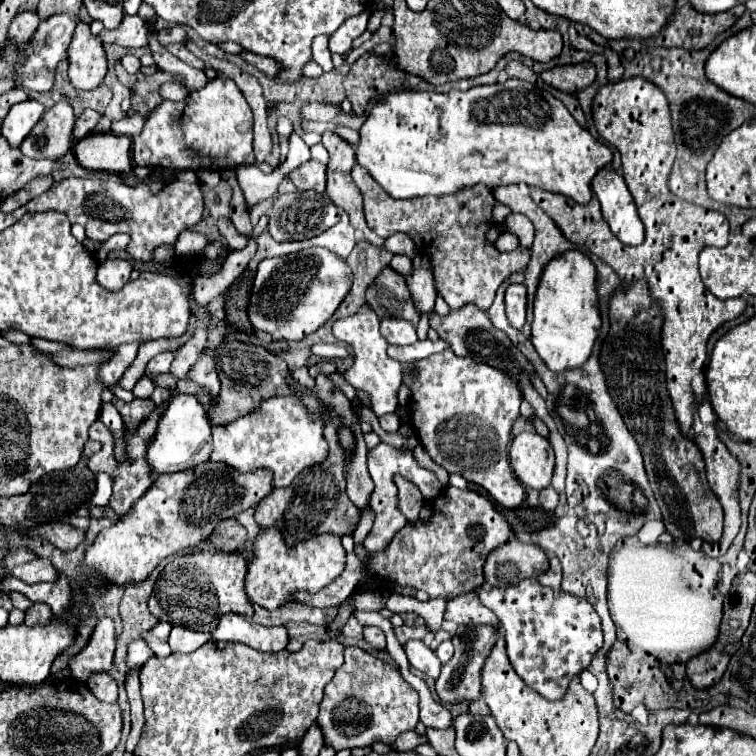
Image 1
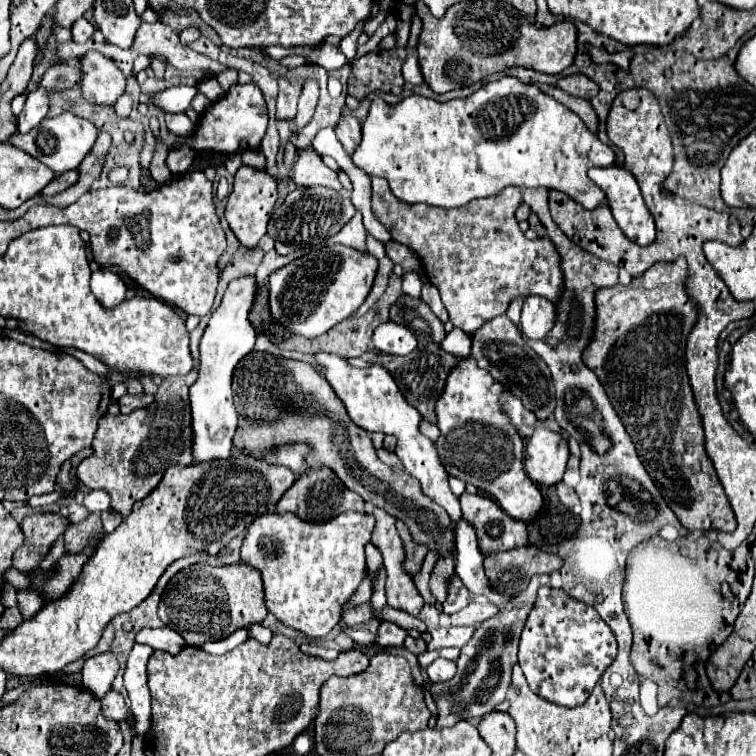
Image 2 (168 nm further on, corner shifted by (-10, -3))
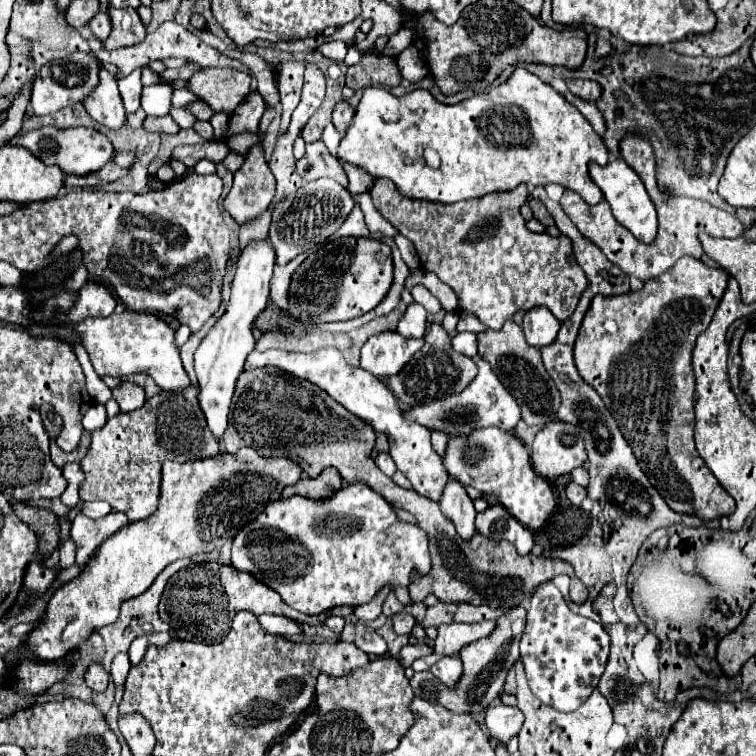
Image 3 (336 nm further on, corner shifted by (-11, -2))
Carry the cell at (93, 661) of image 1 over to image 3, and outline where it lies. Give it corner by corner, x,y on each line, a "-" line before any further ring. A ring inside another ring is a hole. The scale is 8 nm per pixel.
90,662
88,670
86,670
86,676
84,676
84,682
94,690
94,692
104,692
106,686
108,686
108,672
104,670
104,666
100,662

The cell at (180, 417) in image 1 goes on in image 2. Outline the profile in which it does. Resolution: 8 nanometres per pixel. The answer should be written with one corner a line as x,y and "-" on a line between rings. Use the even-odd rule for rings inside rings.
253,275
233,279
227,285
221,305
211,313
207,329
199,343
199,377
189,389
193,411
193,457
195,461
213,461
231,457
231,439
237,429
237,411
233,407
231,379
237,363
247,357
255,347
255,329
247,315
257,295
257,279

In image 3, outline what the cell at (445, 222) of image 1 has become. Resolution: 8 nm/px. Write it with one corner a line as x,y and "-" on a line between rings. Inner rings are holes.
378,178
370,190
376,210
400,232
404,234
416,248
418,258
422,260
422,268
434,272
444,284
448,284
458,296
458,312
476,316
482,324
492,330
502,328
506,320
514,316
518,308
530,310
534,306
548,306
550,312
564,322
572,316
588,280
572,254
572,242
566,236
548,236
548,234
532,234
524,226
524,218
520,216
520,206
528,198
528,188
520,184
510,192
498,192
482,196
480,200
462,200
460,204
432,204
428,200
410,200
402,196
396,186

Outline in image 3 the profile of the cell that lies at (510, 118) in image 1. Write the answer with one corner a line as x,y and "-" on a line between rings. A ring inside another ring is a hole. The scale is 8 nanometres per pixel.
516,68
504,84
452,106
434,100
428,90
412,90
410,94
396,98
384,88
366,88
356,108
354,122
340,142
338,158
366,170
374,178
392,180
398,192
412,200
454,204
466,198
512,190
522,182
528,186
546,186
556,182
578,192
590,206
594,206
602,200
602,192
588,176
588,162
594,160
606,164
608,148
592,130
588,120
568,104
562,94
544,84
538,76
530,74
526,68
-
524,130
528,130
526,142
524,136
520,136
-
424,148
434,148
440,154
440,168
430,168
426,164

